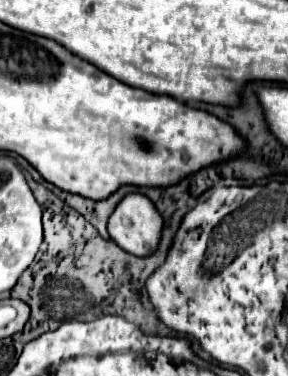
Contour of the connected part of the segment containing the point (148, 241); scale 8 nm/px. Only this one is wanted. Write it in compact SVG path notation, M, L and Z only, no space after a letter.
M130 193L108 221L108 233L124 251L148 257L158 249L164 219L146 195Z

